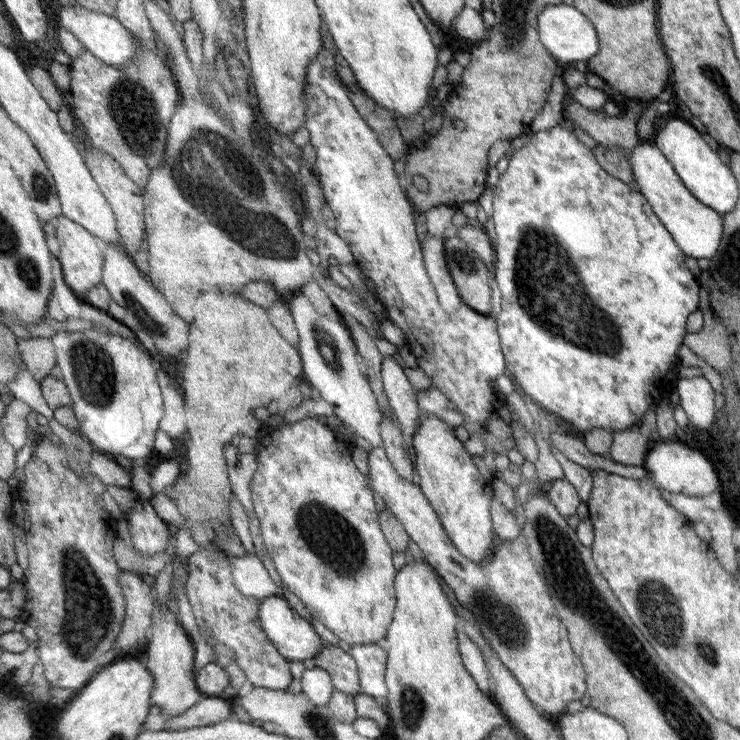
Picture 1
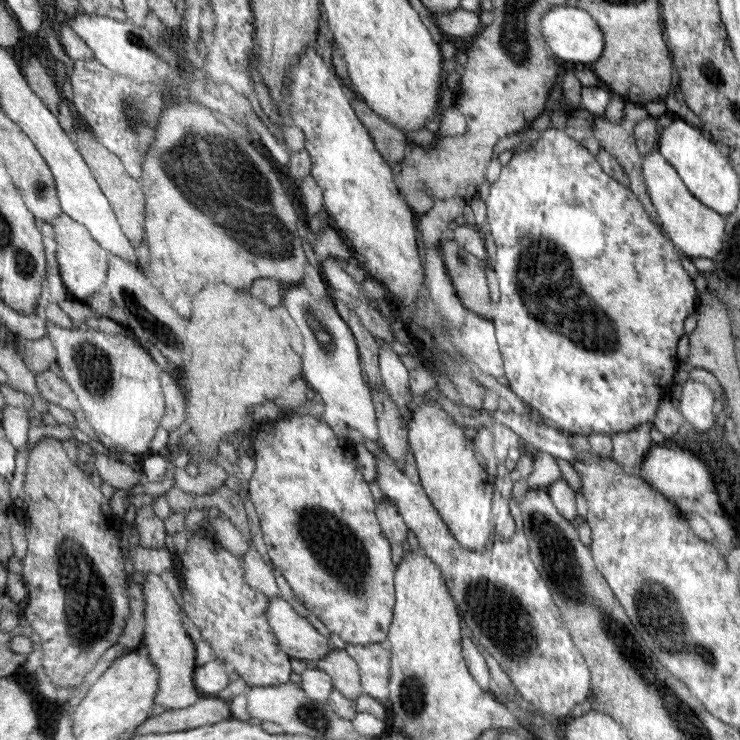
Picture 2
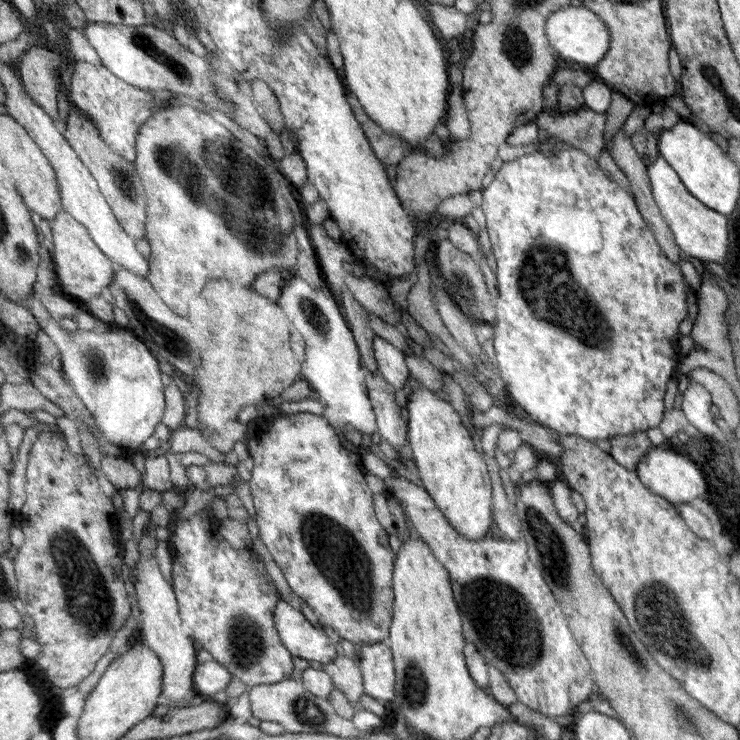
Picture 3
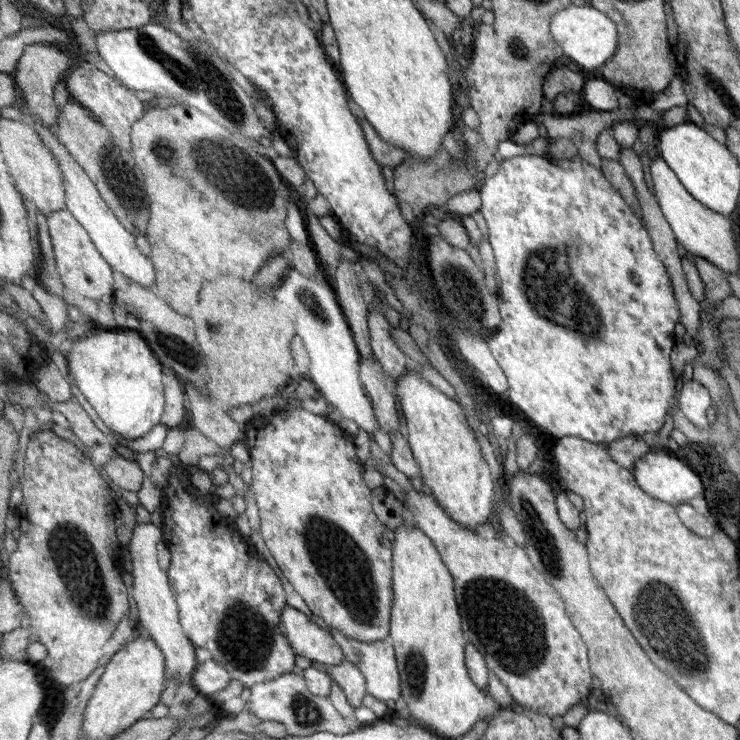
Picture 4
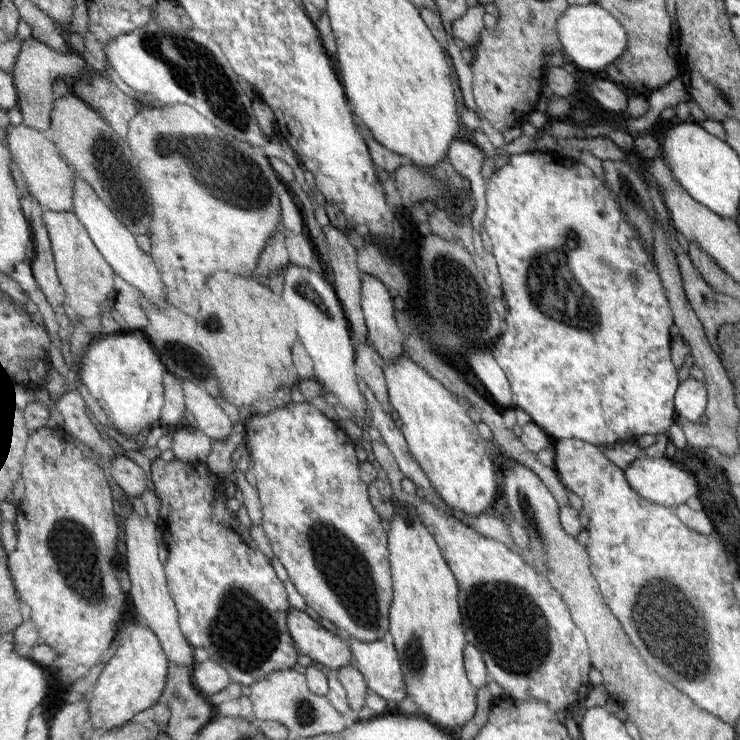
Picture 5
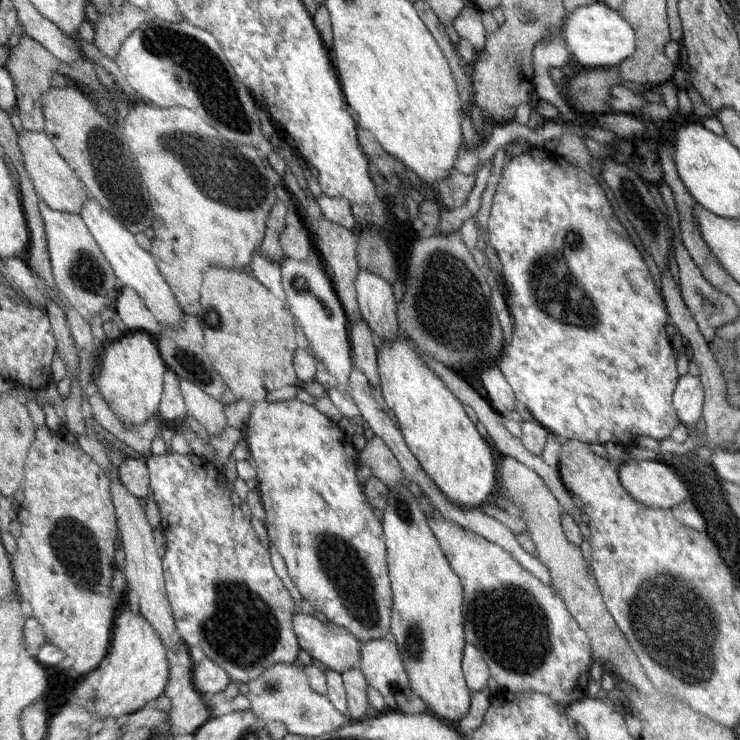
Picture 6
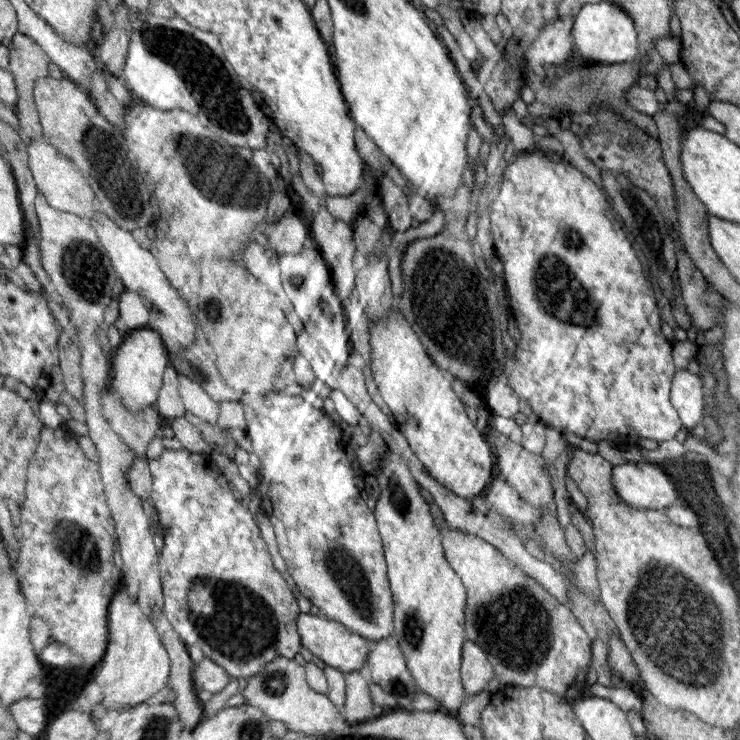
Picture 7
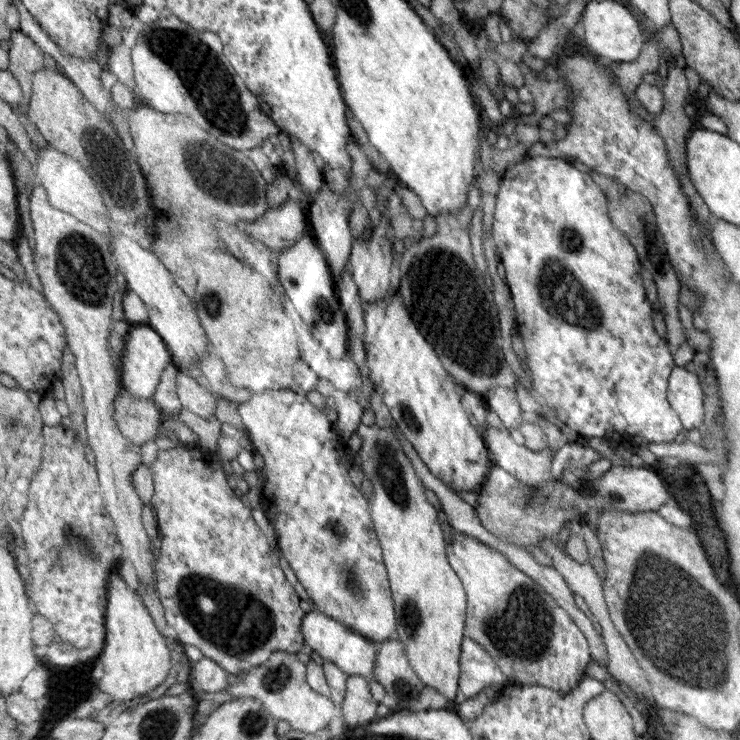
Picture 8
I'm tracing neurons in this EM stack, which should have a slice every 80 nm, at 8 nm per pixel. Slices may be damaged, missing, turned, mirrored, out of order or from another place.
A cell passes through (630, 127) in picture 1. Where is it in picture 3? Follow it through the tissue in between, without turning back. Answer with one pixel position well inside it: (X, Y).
(623, 154)

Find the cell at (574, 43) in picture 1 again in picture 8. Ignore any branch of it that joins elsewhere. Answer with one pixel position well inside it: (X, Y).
(611, 32)

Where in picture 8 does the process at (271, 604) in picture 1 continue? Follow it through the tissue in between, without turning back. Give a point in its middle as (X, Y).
(335, 643)

